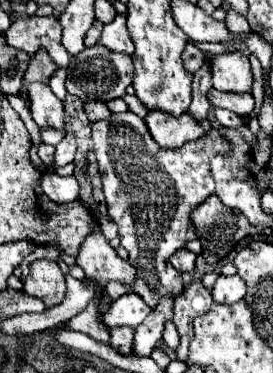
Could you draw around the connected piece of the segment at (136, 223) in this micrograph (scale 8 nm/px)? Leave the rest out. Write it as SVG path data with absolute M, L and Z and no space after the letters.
M131 111L115 113L105 121L95 121L91 129L109 217L119 227L119 239L129 251L129 263L137 269L133 285L110 281L103 290L103 301L106 301L106 296L115 301L133 291L155 309L159 299L183 291L181 273L175 271L167 259L195 239L191 211L215 193L209 163L215 155L229 155L233 147L229 139L219 135L219 129L211 129L201 139L185 143L179 149L161 149L155 139L151 139L143 117Z

